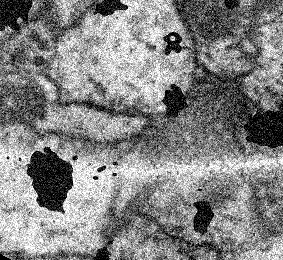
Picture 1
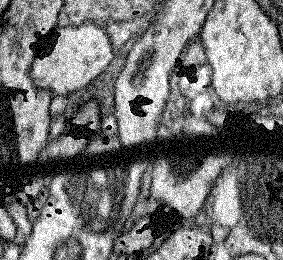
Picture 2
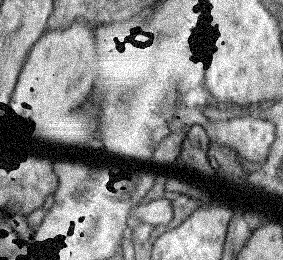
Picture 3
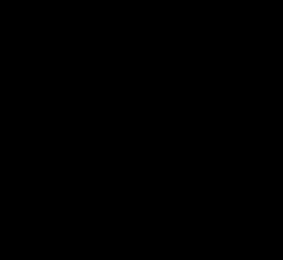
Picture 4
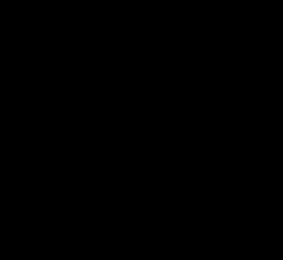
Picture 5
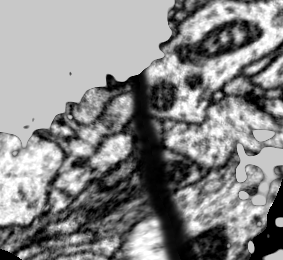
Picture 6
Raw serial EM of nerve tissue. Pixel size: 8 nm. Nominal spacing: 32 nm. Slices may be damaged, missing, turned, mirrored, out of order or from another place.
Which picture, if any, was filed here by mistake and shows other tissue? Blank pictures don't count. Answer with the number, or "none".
1

